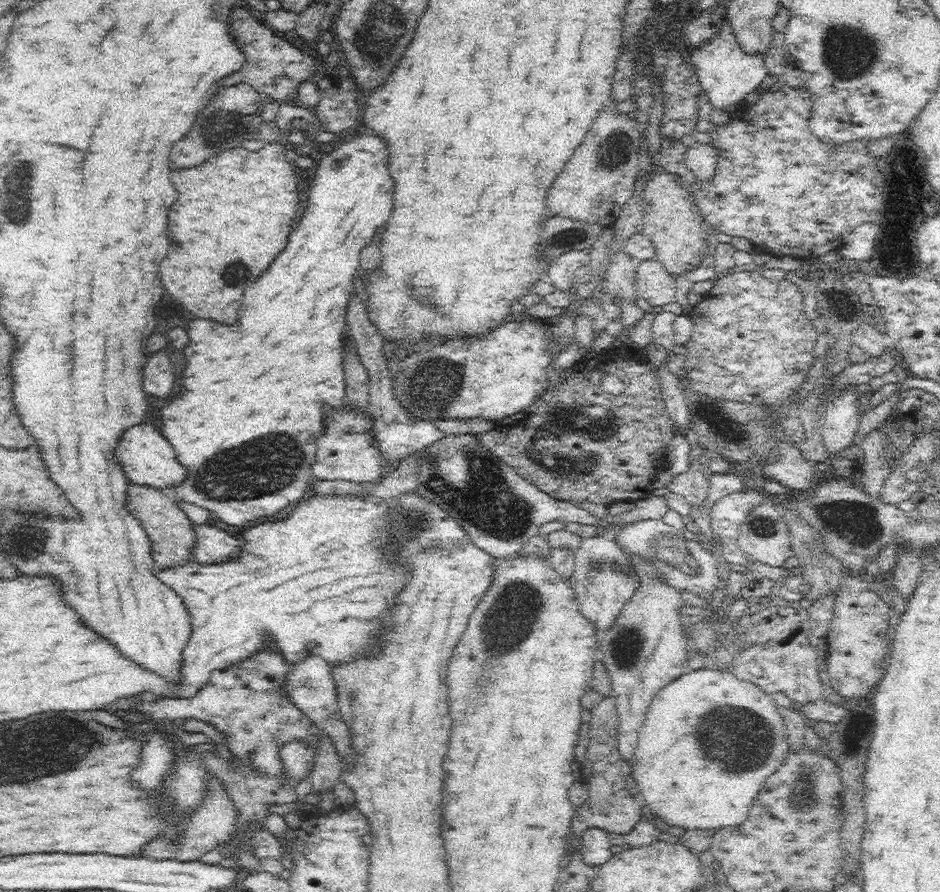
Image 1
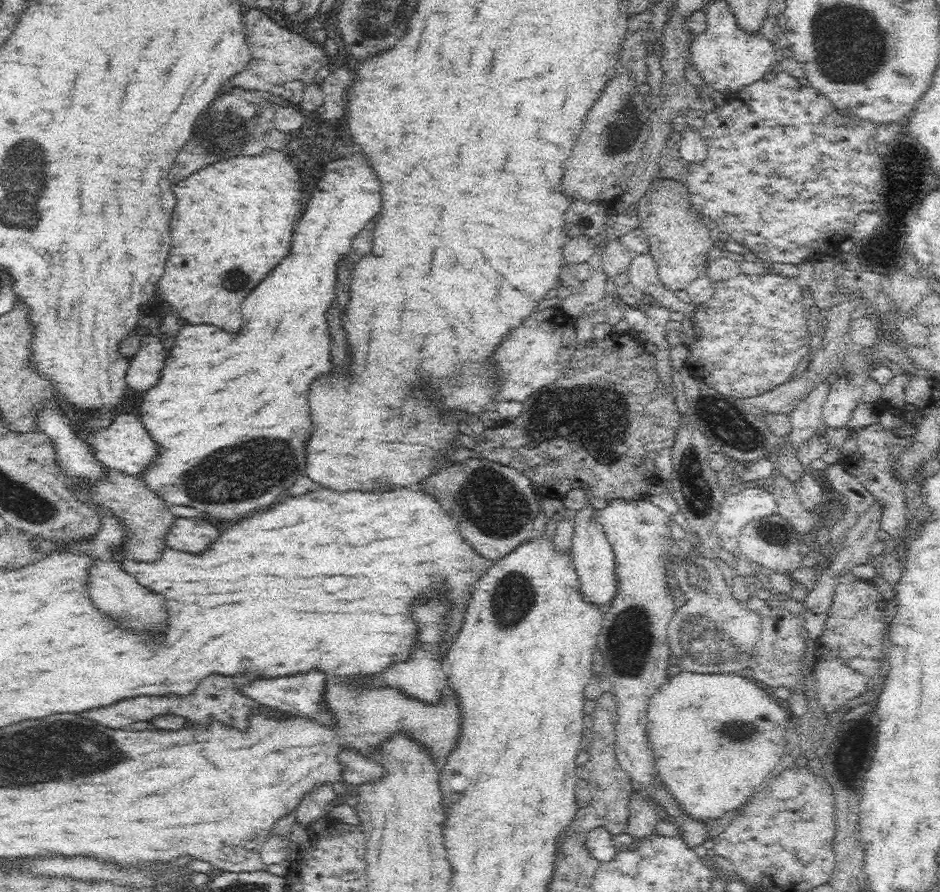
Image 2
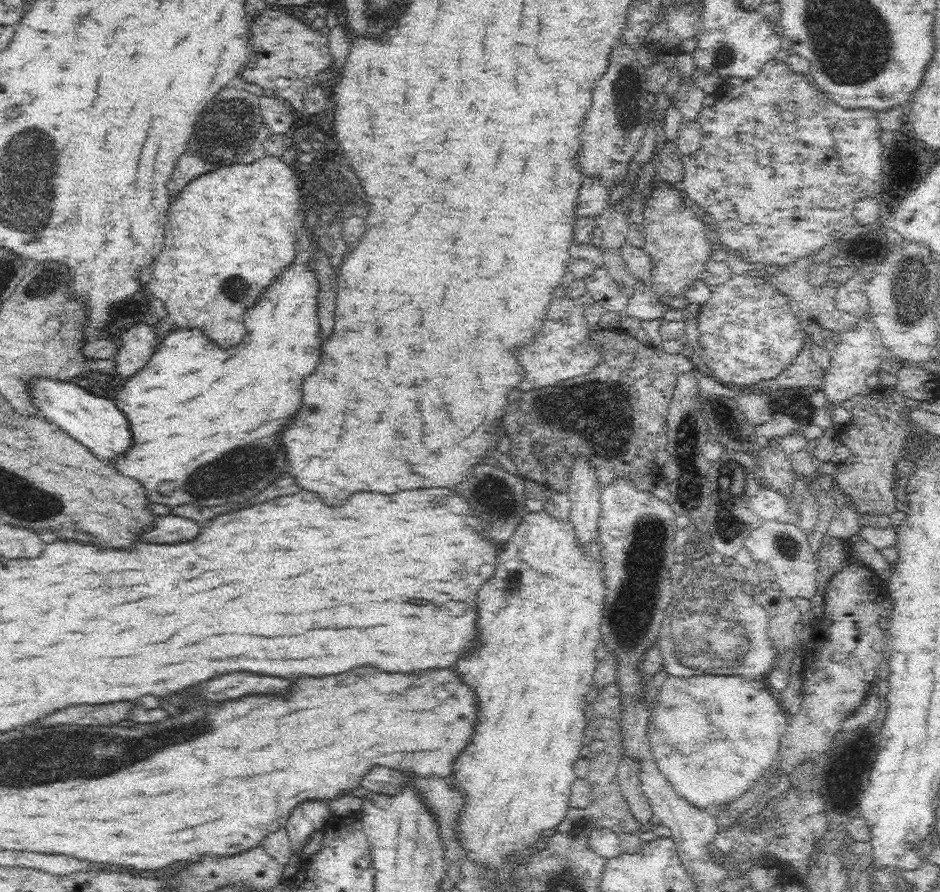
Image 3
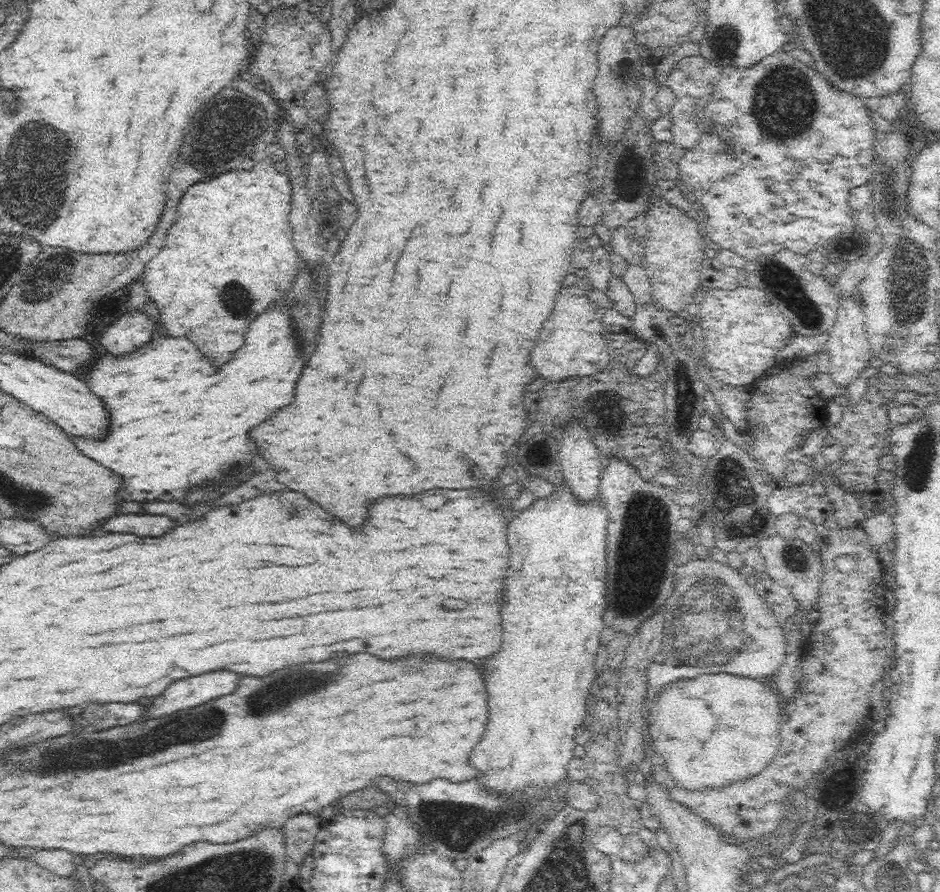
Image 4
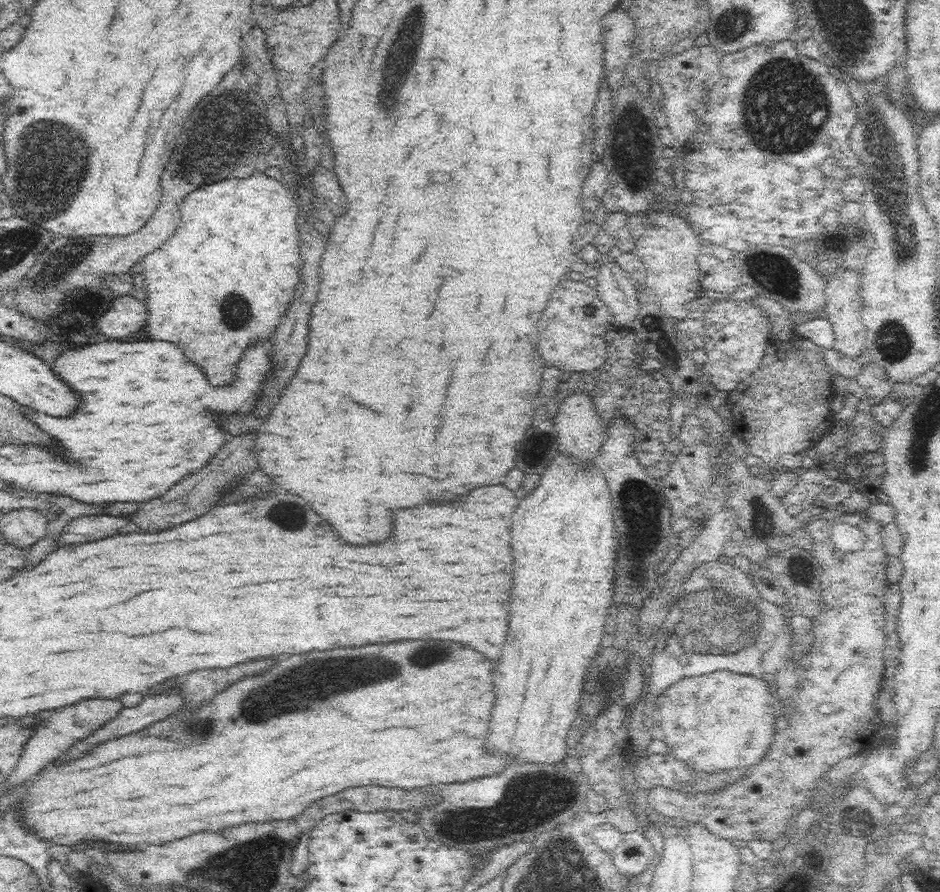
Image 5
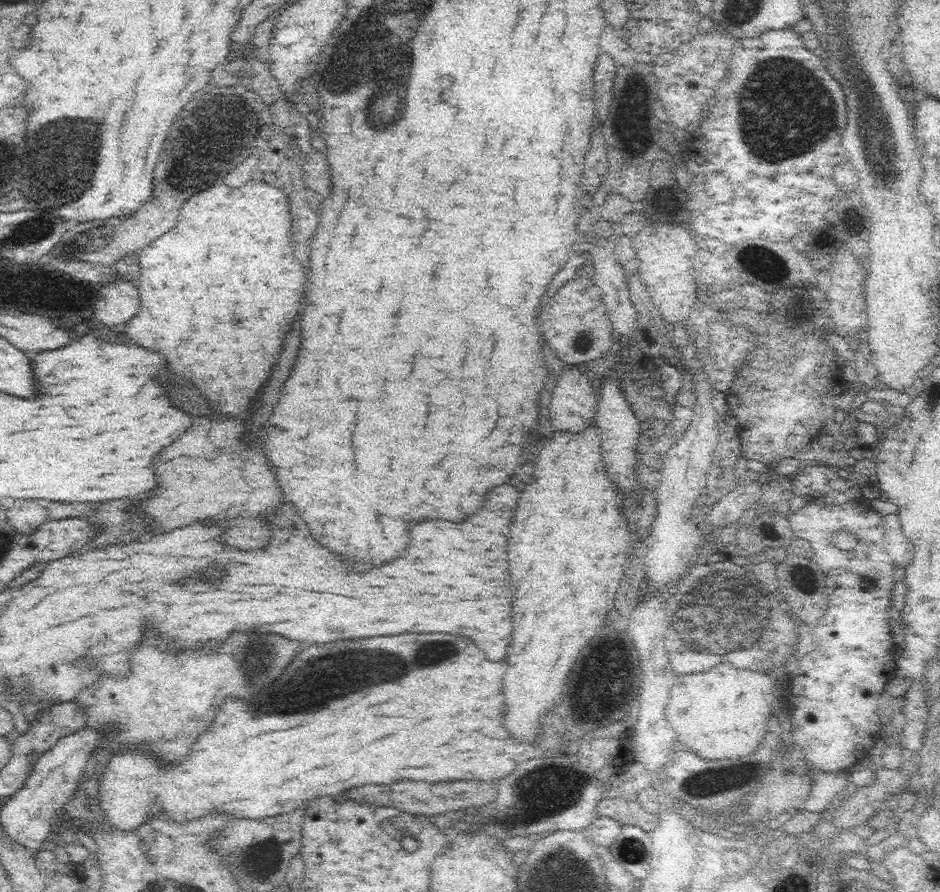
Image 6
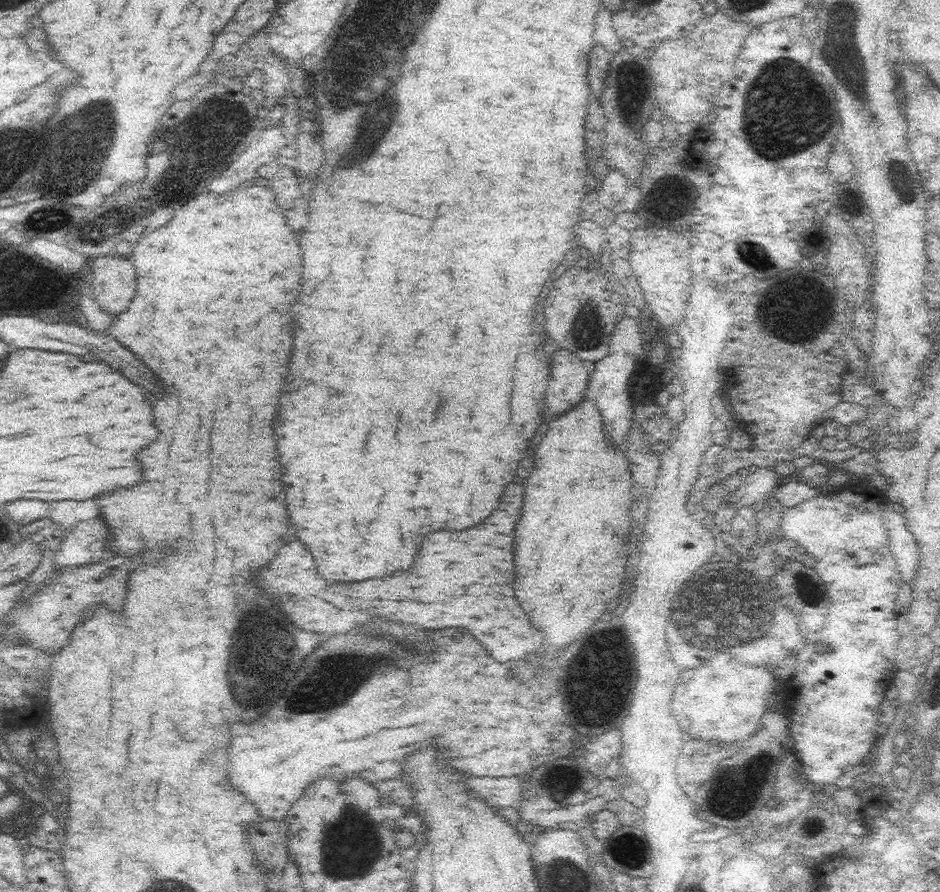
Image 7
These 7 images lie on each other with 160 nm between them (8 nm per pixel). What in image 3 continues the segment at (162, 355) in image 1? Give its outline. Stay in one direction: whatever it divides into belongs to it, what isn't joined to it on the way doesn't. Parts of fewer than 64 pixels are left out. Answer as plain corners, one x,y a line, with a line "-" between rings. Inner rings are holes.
136,322
130,328
118,332
116,368
122,376
130,376
144,366
148,356
156,348
156,336
146,322

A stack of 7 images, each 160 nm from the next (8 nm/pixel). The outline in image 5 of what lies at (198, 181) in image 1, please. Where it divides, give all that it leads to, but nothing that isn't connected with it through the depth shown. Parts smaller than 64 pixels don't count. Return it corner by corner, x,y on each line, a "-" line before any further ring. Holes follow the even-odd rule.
232,180
232,184
212,184
212,186
200,188
192,194
188,194
184,198
184,202
180,204
180,212
182,212
180,230
176,230
176,234
170,240
166,240
158,250
154,250
142,258
144,276
146,276
146,284
148,284
146,336
150,336
152,340
164,340
164,342
178,344
180,350
184,352
186,360
192,362
194,366
202,368
200,372
206,376
206,380
214,388
216,386
232,386
232,382
236,380
238,364
244,358
244,352
252,346
266,344
272,338
272,334
280,326
280,320
286,316
286,312
292,304
296,286
300,282
300,272
298,272
300,270
298,268
300,256
298,256
298,238
296,238
299,226
296,224
296,217
298,216
296,196
288,189
282,188
280,184
272,184
272,180

